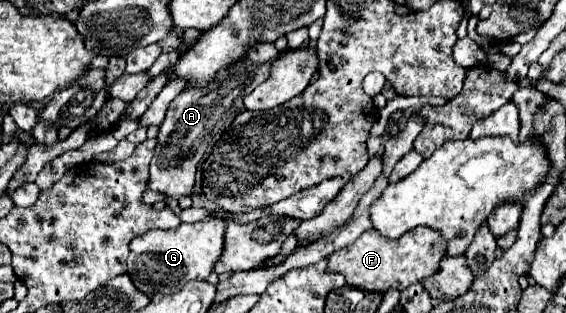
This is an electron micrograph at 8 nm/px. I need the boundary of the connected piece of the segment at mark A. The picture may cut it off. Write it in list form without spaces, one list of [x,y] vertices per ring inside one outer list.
[[[248,59],[234,63],[230,69],[220,71],[216,81],[206,87],[186,87],[168,107],[166,117],[160,125],[158,145],[150,161],[150,181],[148,189],[162,193],[164,197],[186,197],[192,193],[196,167],[206,155],[206,147],[212,143],[212,135],[218,133],[218,127],[224,127],[226,121],[242,111],[242,99],[256,89],[270,75],[270,63],[252,65]]]

